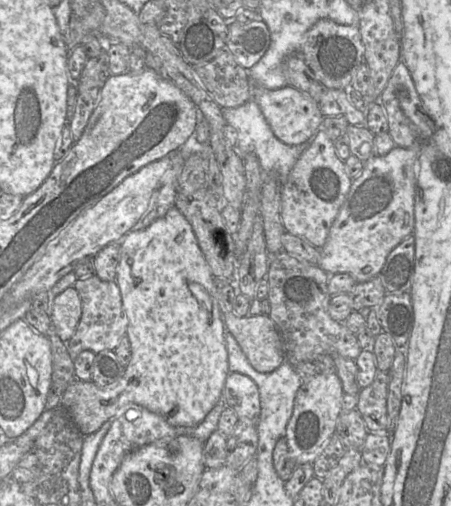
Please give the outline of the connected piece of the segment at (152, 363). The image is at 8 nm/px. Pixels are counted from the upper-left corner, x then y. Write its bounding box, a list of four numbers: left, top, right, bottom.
[61,206,230,436]

